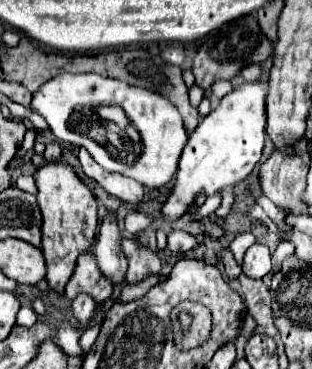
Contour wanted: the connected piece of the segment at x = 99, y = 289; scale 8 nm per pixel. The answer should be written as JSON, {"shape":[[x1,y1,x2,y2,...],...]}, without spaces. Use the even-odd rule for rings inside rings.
{"shape":[[81,254,77,268,71,276,71,280,65,286,65,296,67,300,77,298,79,294,89,294,97,304,103,304,113,292,113,286,101,278,101,272,97,270,97,262,93,254]]}

